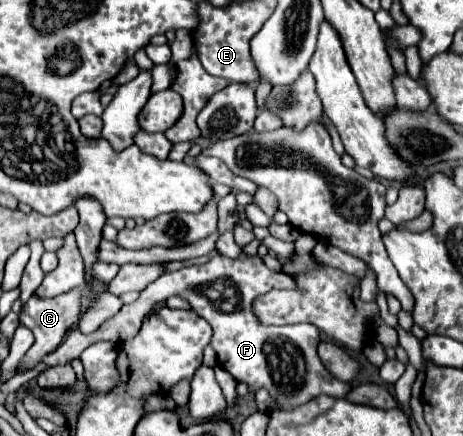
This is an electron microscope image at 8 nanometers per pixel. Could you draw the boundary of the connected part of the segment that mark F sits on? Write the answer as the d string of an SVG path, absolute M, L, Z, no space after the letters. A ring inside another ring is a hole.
M241 254L237 260L231 260L227 256L213 256L207 264L193 264L185 266L177 272L165 272L157 282L151 282L139 296L137 302L123 306L113 318L103 322L93 334L83 334L81 330L73 328L65 342L51 354L45 354L41 358L43 364L65 364L81 356L81 352L99 342L123 342L127 338L133 338L139 332L139 324L149 316L151 310L155 310L161 302L165 302L169 296L179 294L189 300L191 308L197 310L211 326L213 326L213 340L211 346L217 352L219 364L237 380L245 382L251 392L257 392L259 388L265 388L271 398L277 402L283 410L293 410L309 400L313 400L319 394L327 394L333 398L345 398L351 390L351 384L337 380L335 376L325 370L317 356L317 344L321 342L321 332L313 324L295 324L295 326L261 326L255 320L255 314L251 310L253 298L273 290L273 288L295 288L295 280L289 274L273 272L269 270L259 256L249 258Z

